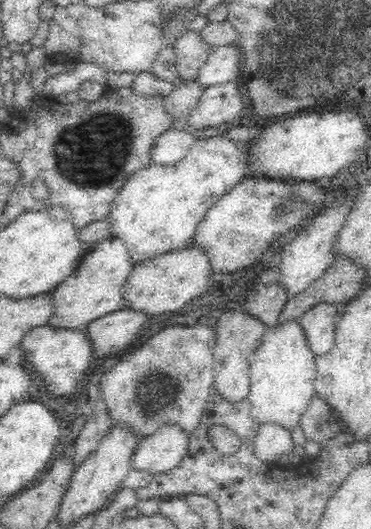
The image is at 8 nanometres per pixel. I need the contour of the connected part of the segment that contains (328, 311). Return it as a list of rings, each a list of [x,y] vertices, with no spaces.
[[[322,301],[322,303],[316,303],[310,307],[300,317],[316,355],[330,351],[334,345],[335,331],[340,320],[338,308],[339,303]]]

